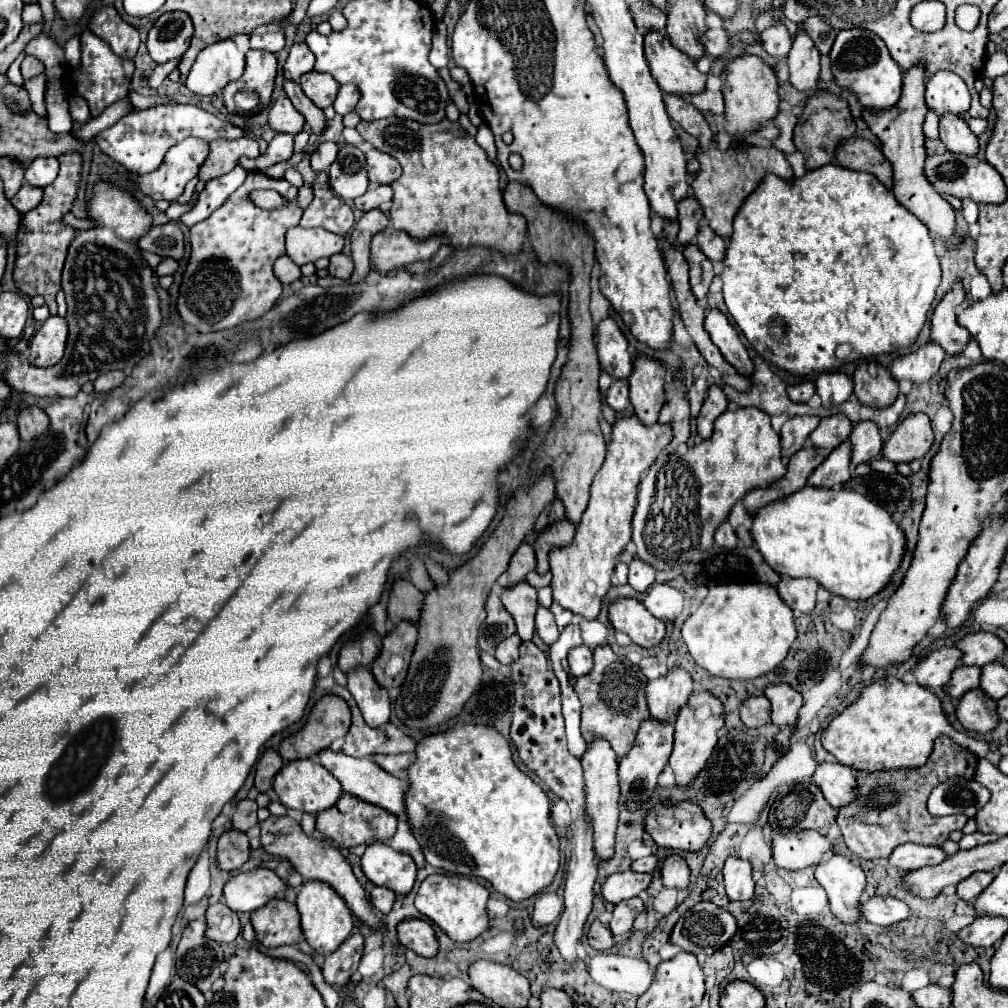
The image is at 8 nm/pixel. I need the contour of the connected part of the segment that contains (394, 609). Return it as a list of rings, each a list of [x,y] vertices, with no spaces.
[[[405,580],[395,582],[391,598],[389,598],[389,606],[387,606],[389,620],[395,626],[403,620],[417,624],[423,610],[423,600],[425,600],[425,594],[417,590],[411,582],[405,582]]]

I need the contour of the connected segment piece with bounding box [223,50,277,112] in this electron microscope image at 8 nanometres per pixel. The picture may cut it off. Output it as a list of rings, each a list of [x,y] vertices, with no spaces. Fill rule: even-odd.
[[[249,50],[243,76],[239,80],[227,84],[227,88],[223,90],[223,102],[225,102],[227,110],[235,112],[233,96],[245,88],[253,88],[255,92],[259,92],[259,108],[267,108],[271,102],[275,76],[277,76],[275,54],[269,54],[263,50]]]

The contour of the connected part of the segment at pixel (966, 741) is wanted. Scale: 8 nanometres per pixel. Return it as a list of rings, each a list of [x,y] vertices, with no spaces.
[[[889,676],[869,684],[857,702],[847,706],[829,726],[823,730],[823,748],[831,752],[841,764],[853,770],[899,770],[919,768],[933,752],[937,736],[949,734],[961,747],[970,750],[979,759],[990,751],[989,744],[966,733],[958,732],[949,724],[941,700],[919,684],[903,684]]]

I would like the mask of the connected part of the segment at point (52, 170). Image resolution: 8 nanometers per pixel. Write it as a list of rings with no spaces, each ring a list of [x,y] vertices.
[[[35,158],[25,170],[25,182],[31,186],[45,188],[49,186],[59,174],[57,158]]]

